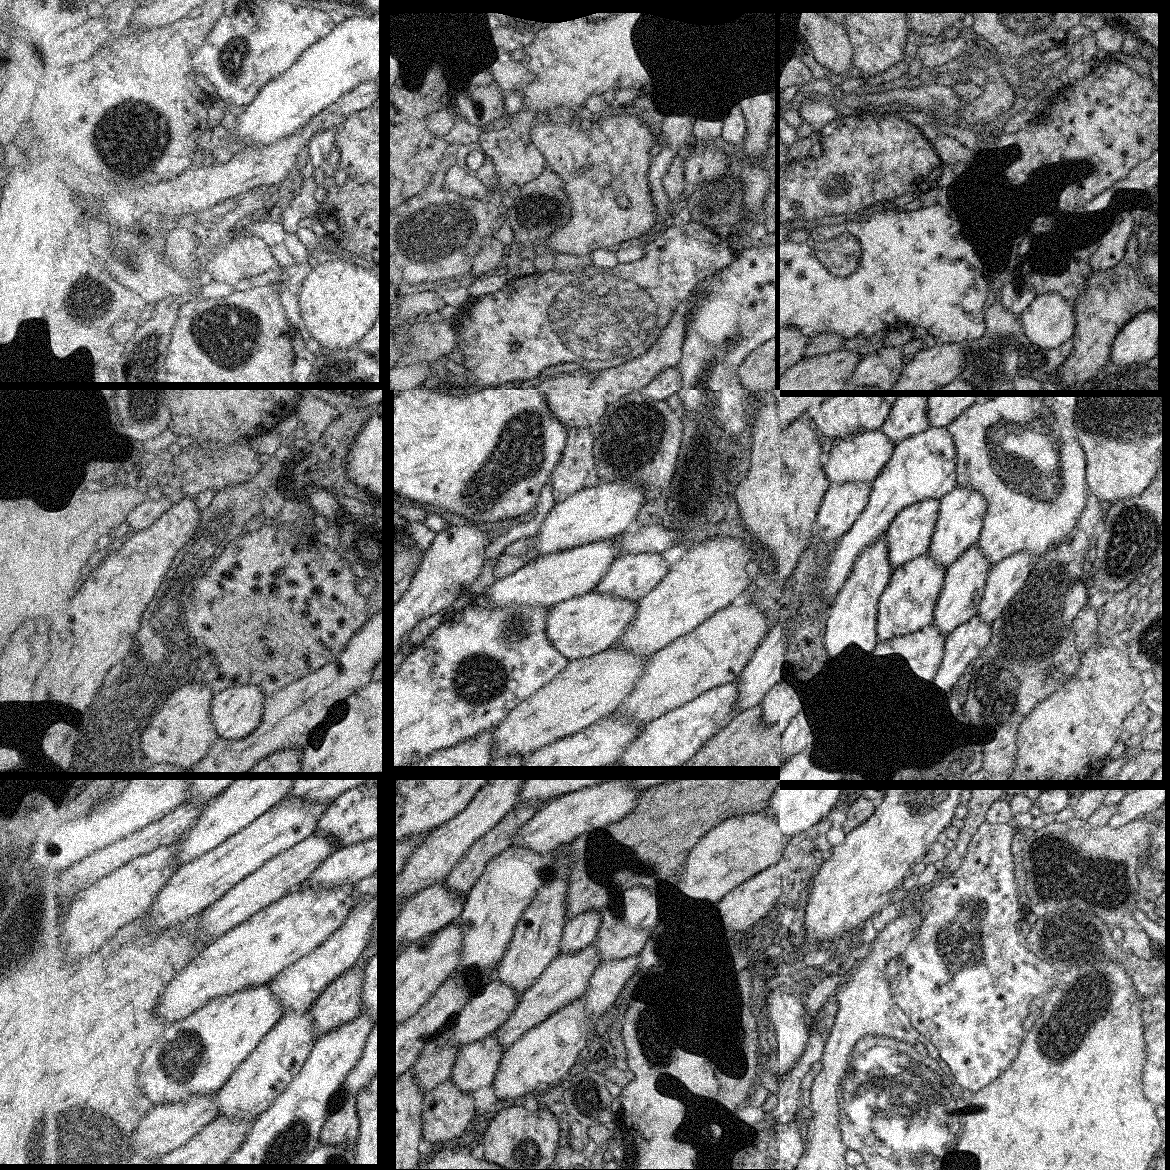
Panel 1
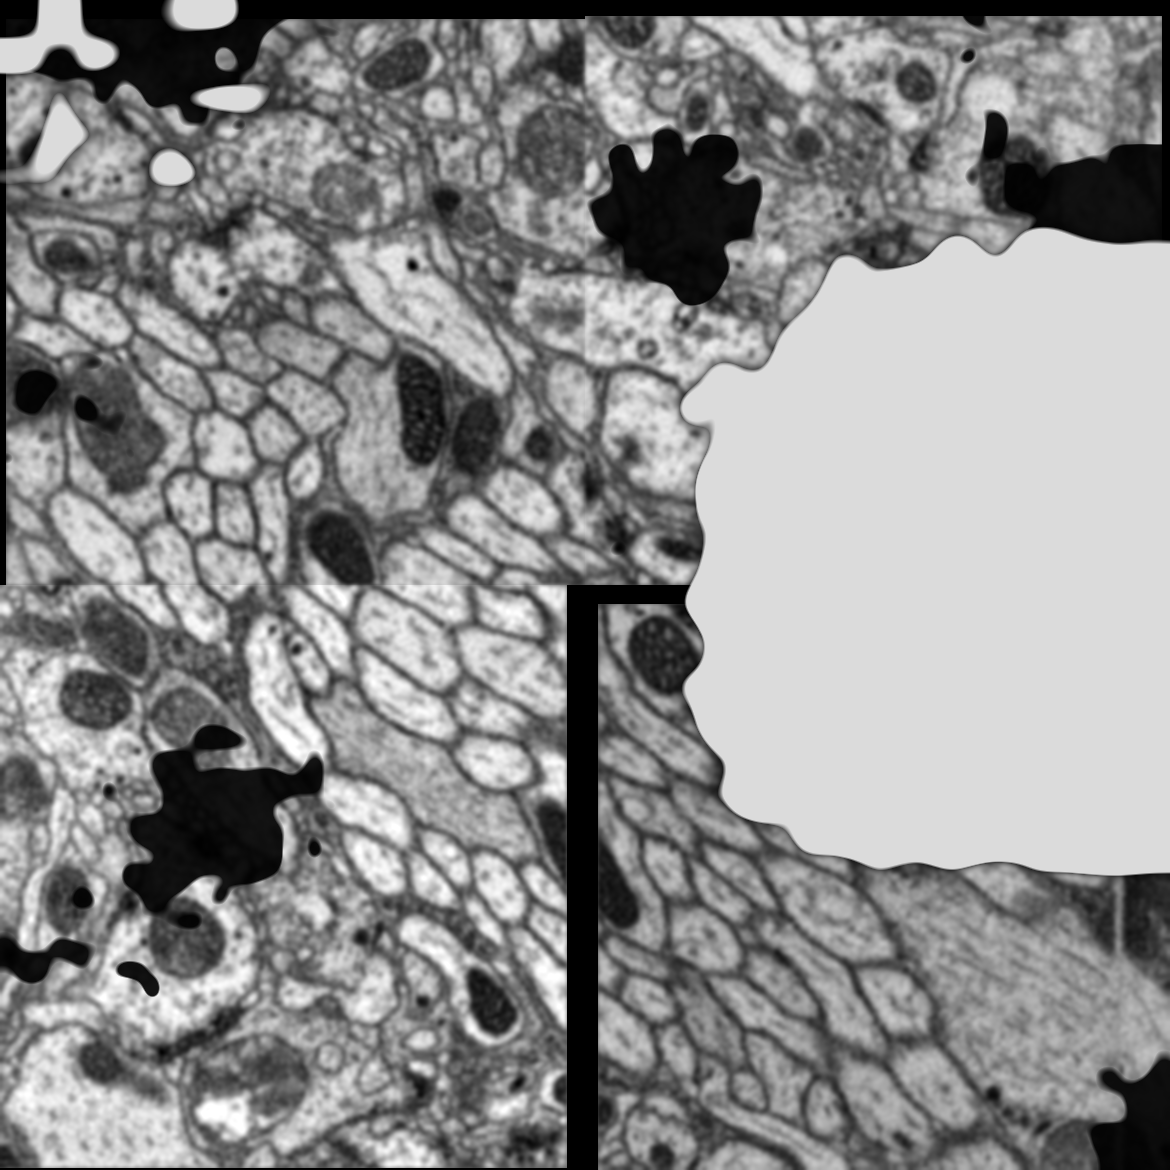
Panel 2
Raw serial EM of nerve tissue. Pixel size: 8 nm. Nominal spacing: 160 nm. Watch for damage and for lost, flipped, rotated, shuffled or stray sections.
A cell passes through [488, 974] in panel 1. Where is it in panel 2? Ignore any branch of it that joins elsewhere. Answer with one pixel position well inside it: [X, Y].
[668, 867]

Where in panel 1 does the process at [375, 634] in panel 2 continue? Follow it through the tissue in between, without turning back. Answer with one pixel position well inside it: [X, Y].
[712, 655]

